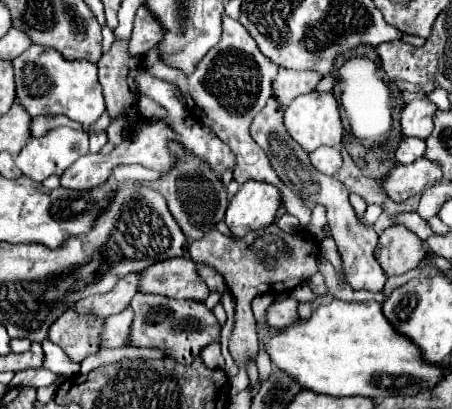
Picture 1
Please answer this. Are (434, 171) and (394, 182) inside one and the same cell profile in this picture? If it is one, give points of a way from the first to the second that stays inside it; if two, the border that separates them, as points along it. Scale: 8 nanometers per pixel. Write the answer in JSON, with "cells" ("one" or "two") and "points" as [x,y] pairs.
{"cells":"one","points":[[414,172]]}

